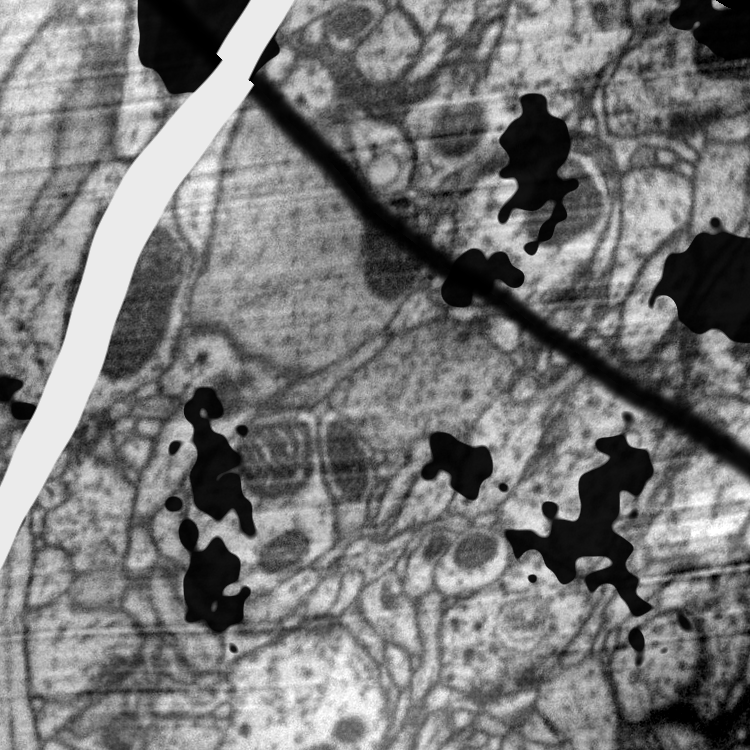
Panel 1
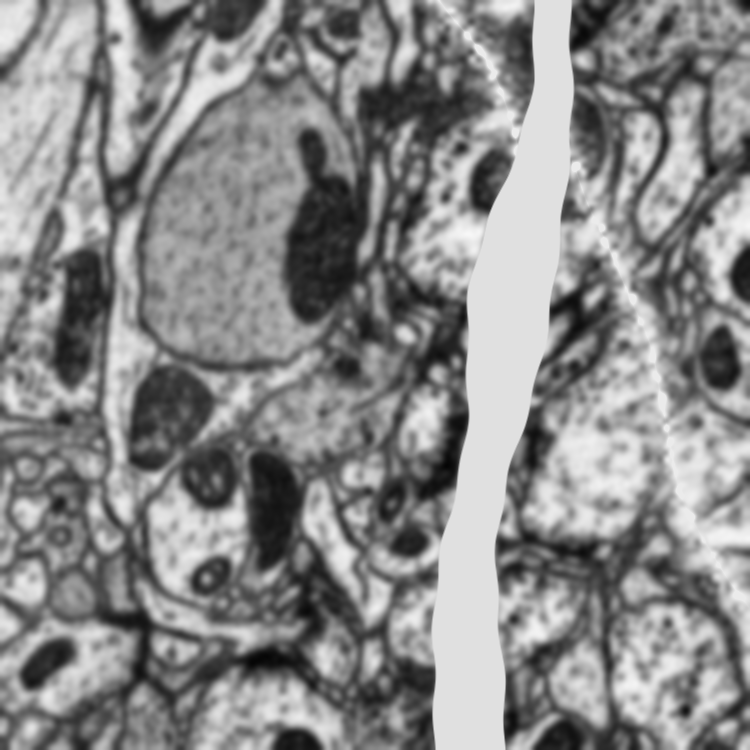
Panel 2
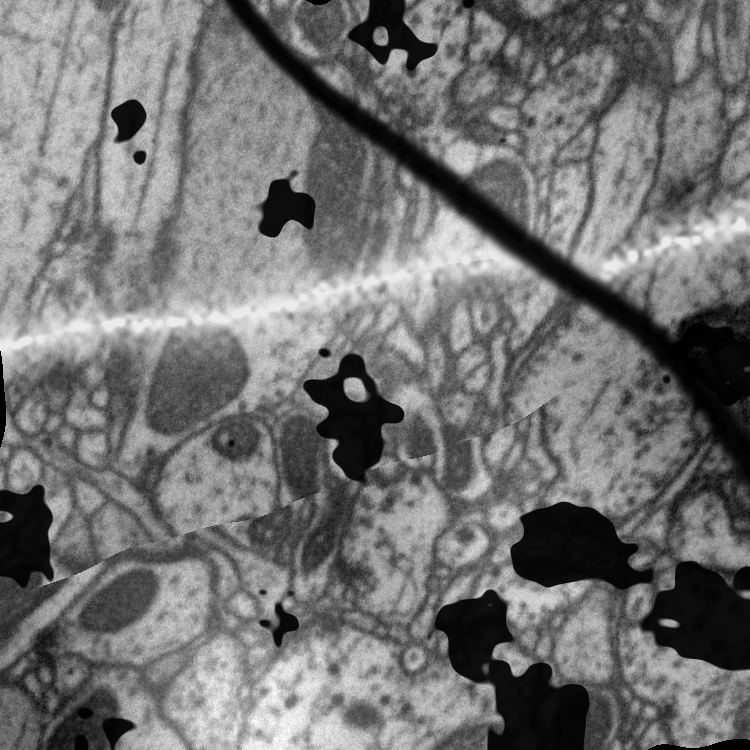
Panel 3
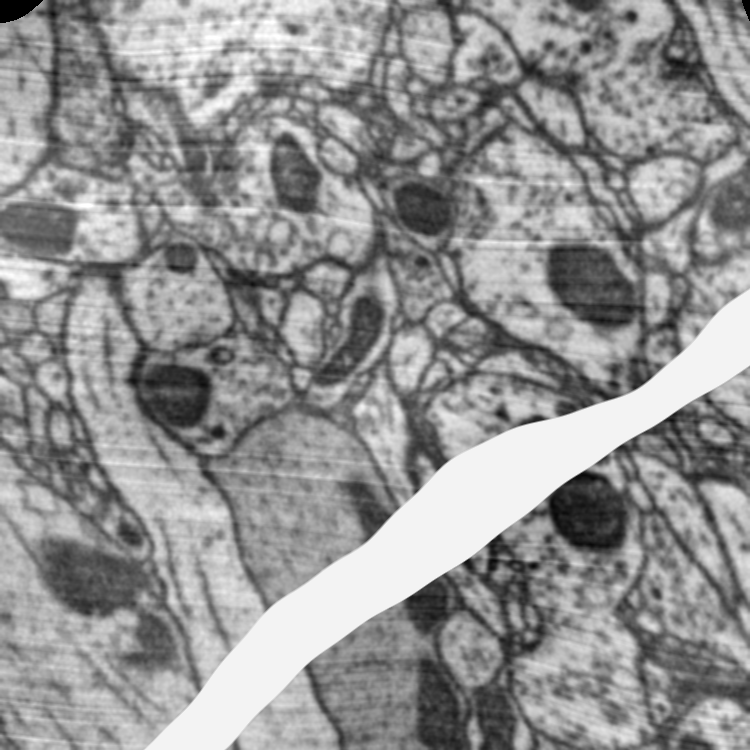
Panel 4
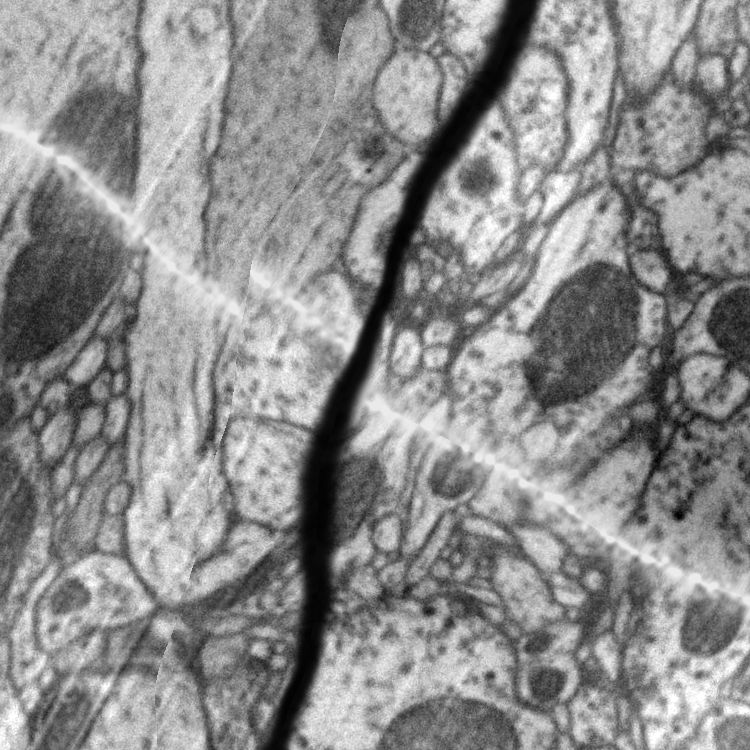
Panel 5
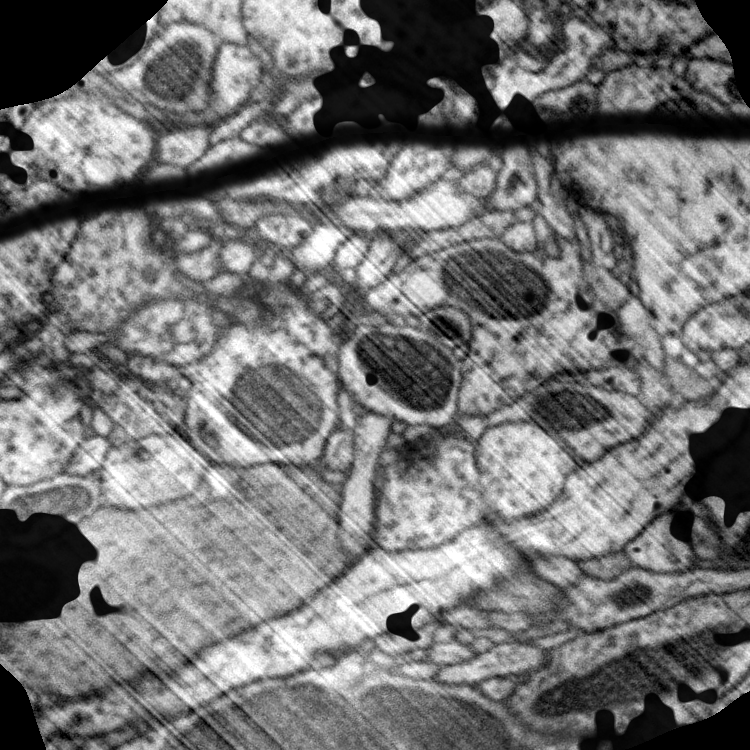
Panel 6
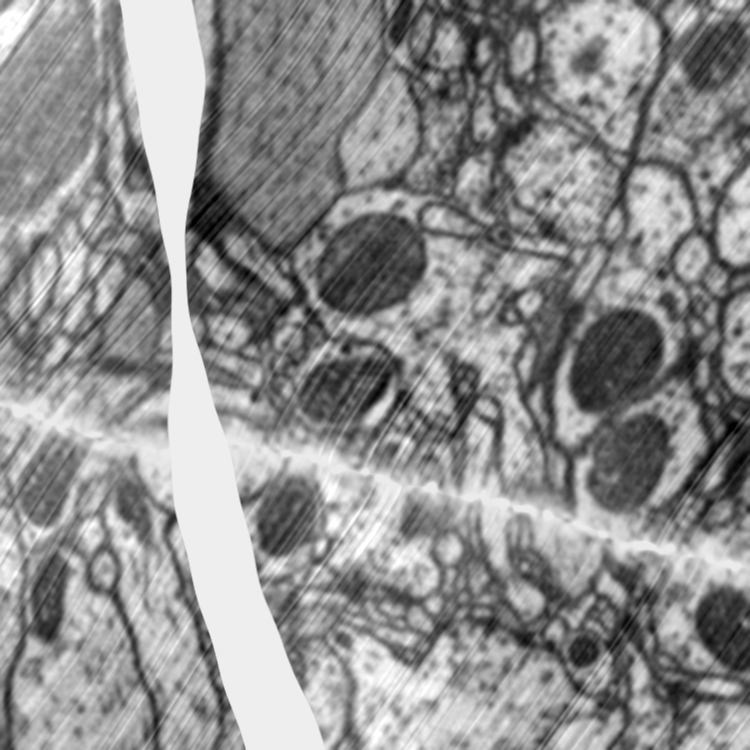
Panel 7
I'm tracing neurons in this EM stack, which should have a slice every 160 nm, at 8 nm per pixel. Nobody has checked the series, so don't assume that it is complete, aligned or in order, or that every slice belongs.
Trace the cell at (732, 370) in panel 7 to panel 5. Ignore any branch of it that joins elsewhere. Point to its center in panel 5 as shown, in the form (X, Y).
(713, 388)

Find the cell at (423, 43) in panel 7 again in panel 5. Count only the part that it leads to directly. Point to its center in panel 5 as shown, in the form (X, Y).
(456, 79)

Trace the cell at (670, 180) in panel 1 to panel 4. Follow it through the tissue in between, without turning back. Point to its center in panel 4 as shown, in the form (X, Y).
(679, 503)

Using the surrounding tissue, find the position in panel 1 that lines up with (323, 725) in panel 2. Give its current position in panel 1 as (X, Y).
(380, 700)

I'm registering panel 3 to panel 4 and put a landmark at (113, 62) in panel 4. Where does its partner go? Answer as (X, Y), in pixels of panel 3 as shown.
(260, 737)

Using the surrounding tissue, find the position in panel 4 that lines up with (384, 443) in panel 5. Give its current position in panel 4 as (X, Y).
(369, 251)

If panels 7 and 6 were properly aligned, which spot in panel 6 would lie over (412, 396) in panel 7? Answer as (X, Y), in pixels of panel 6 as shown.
(386, 317)

